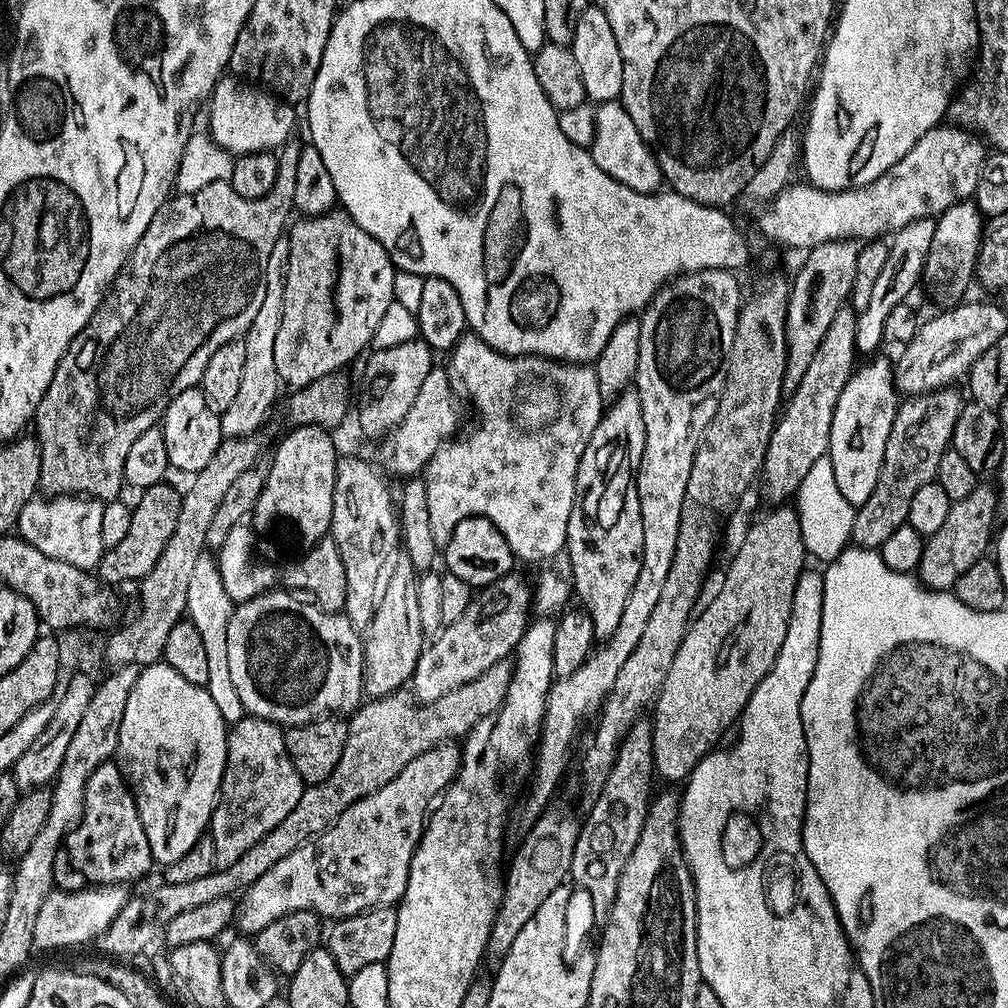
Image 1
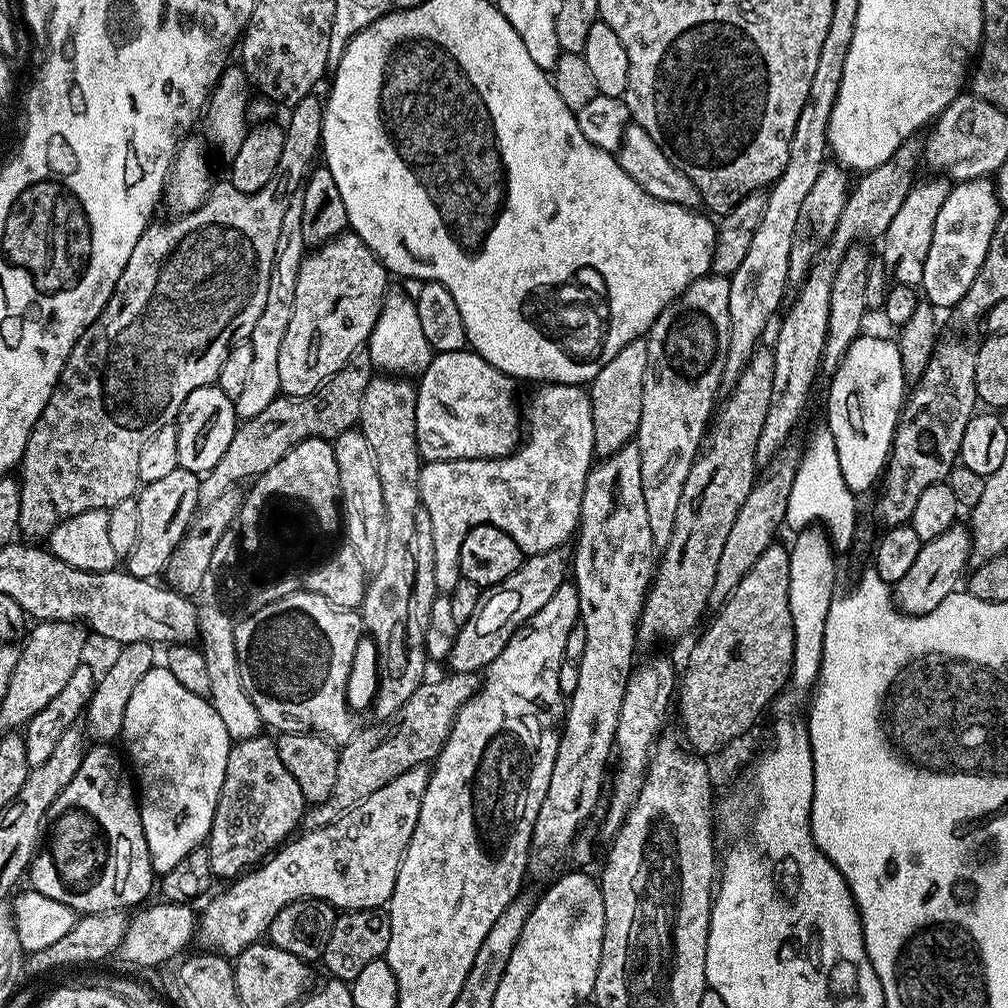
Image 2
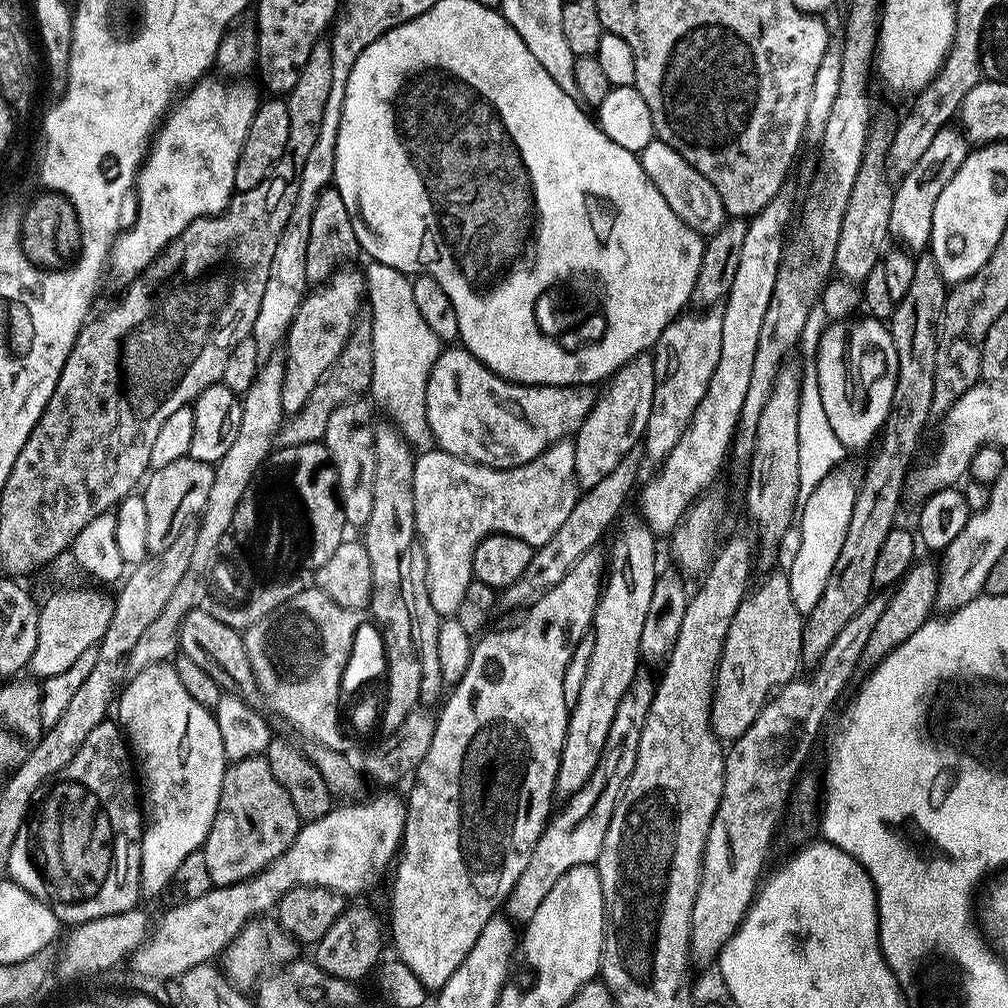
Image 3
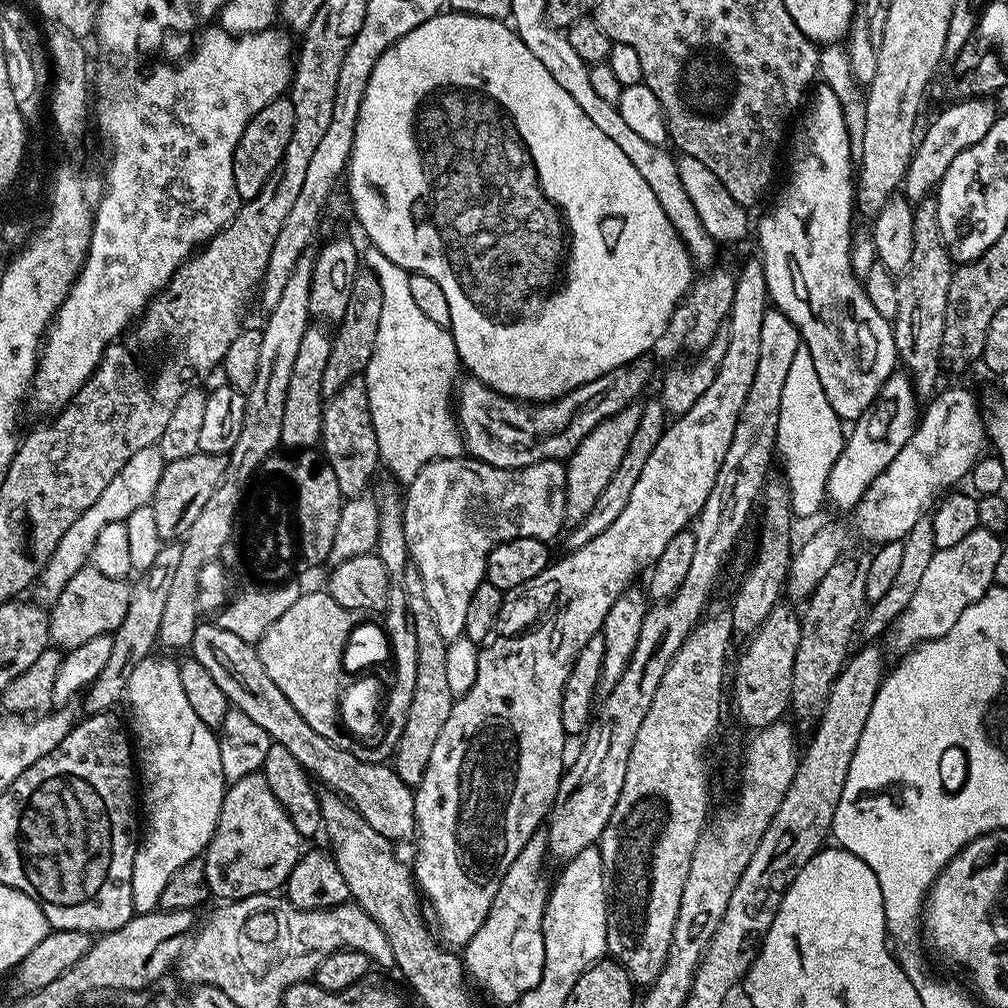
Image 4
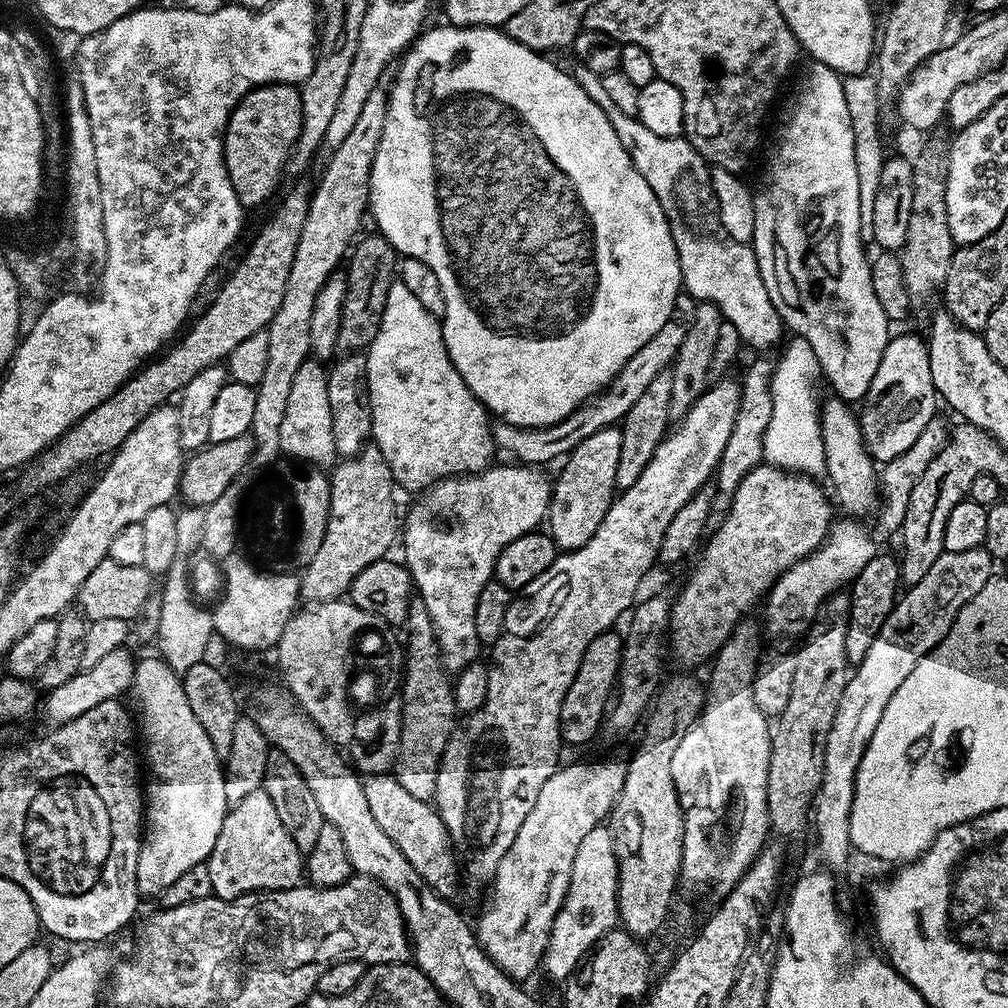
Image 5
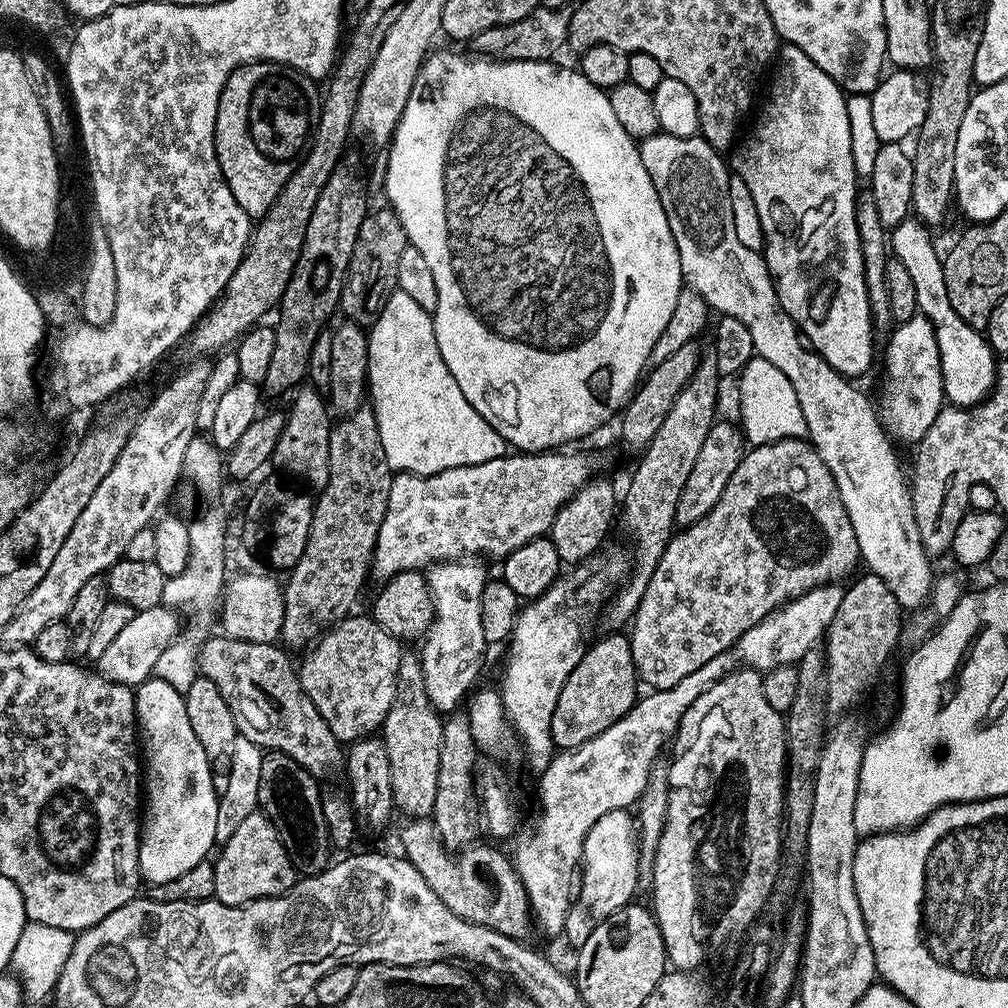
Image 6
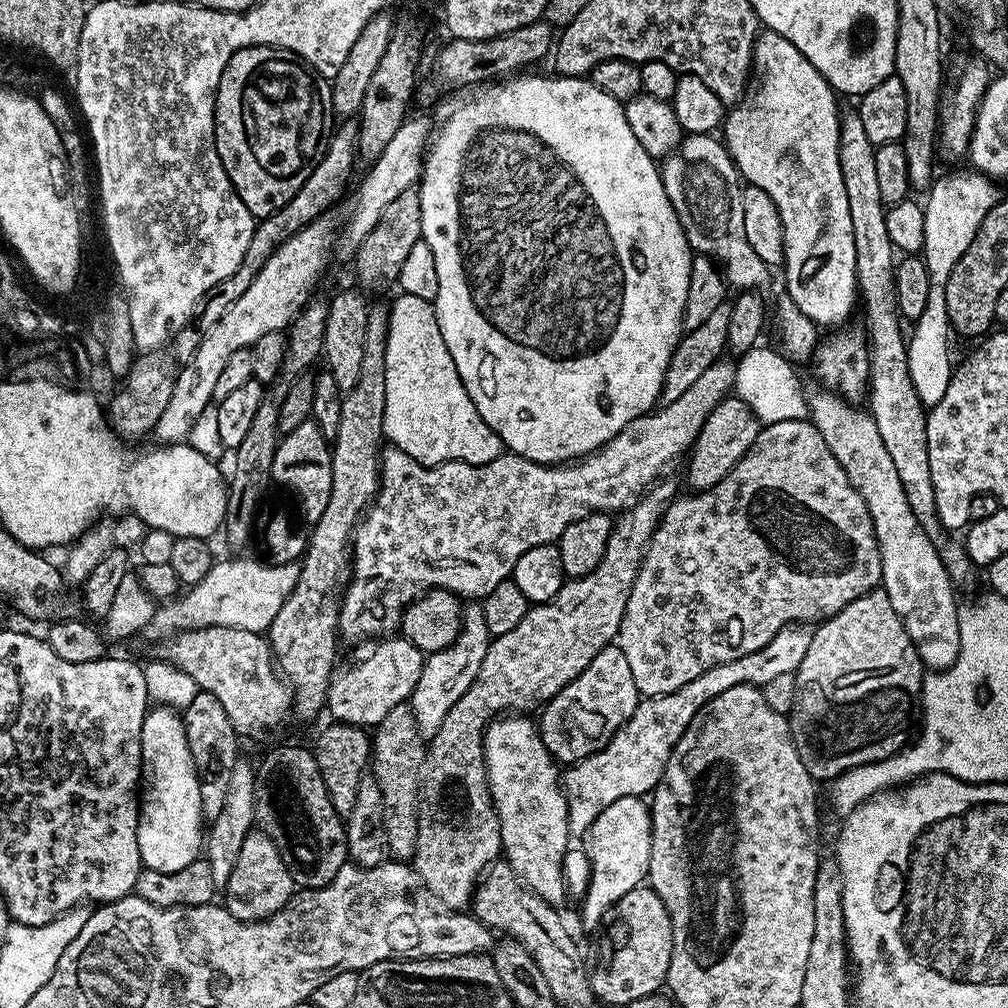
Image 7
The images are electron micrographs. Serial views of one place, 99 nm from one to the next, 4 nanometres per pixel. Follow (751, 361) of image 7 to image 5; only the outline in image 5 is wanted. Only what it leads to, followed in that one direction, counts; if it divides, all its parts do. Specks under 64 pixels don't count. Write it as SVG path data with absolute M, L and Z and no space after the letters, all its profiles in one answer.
M793 335L791 339L783 345L784 353L780 361L775 361L772 370L770 394L774 414L770 414L770 426L766 426L763 463L816 478L819 472L821 475L825 471L820 429L821 405L818 400L816 404L816 392L812 389L812 375L820 372L820 363L818 358L814 358L814 350L810 350L810 342L806 342L806 338Z

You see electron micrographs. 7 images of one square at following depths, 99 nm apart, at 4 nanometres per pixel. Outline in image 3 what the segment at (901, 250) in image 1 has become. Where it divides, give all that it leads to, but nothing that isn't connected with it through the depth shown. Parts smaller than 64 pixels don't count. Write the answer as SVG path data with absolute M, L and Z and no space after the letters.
M949 126L938 130L938 134L934 134L934 139L930 141L929 148L922 153L922 158L918 158L914 170L907 172L895 185L888 234L895 243L897 240L898 243L905 244L900 246L909 253L920 254L929 247L935 203L954 174L958 173L969 151L970 141L959 127Z

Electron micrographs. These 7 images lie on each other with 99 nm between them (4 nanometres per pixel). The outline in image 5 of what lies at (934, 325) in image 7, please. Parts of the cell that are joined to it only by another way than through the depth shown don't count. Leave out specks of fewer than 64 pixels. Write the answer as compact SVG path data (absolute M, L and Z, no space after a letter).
M893 335L870 382L870 390L858 408L862 438L873 461L887 462L898 458L898 454L906 454L937 415L936 404L938 393L932 381L929 345L916 336Z

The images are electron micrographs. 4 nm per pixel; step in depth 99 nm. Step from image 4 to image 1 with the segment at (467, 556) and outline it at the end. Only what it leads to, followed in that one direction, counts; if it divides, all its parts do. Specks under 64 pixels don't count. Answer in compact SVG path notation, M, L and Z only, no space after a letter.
M465 338L459 340L456 347L451 349L447 357L446 371L452 378L460 376L460 384L464 392L472 396L472 404L480 415L480 428L473 430L469 436L453 439L451 442L441 444L437 452L430 458L427 467L422 472L422 479L426 486L426 502L430 505L430 531L434 533L437 545L443 546L454 534L454 526L471 516L485 516L494 522L494 526L508 539L508 545L513 557L520 560L548 560L565 551L566 526L570 522L570 510L574 506L574 494L576 493L576 475L578 474L578 462L598 426L600 417L606 411L605 397L598 390L598 378L595 367L583 364L569 364L562 360L551 360L545 356L507 356L498 350L494 350L486 342L479 338Z

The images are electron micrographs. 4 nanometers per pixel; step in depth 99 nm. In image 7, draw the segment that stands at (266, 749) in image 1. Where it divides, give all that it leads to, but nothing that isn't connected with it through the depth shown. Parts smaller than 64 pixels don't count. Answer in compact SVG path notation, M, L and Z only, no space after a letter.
M262 831L249 832L242 846L242 854L238 854L238 862L230 874L230 882L222 889L223 907L239 920L264 920L282 910L293 891L292 875L286 862L282 862L282 854L278 854L278 846L274 846L272 839Z

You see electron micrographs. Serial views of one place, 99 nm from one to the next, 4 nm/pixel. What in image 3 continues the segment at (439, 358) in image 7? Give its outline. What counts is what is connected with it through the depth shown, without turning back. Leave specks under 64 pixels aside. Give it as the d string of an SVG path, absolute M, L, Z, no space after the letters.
M375 262L369 263L369 268L363 269L364 287L366 289L366 304L372 317L372 341L374 342L374 378L370 389L371 399L375 407L389 412L404 439L413 446L428 446L433 443L430 426L427 424L426 392L427 380L430 378L431 368L442 351L442 341L422 322L422 313L414 303L412 280L394 266L386 266Z

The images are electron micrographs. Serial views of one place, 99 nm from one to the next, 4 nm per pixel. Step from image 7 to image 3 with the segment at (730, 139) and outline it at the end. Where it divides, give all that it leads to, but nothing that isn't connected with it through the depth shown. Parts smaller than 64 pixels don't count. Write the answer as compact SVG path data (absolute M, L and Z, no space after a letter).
M862 318L829 323L820 336L814 361L826 418L830 418L830 426L846 450L864 448L880 436L892 408L897 378L897 350L891 329L883 321Z

